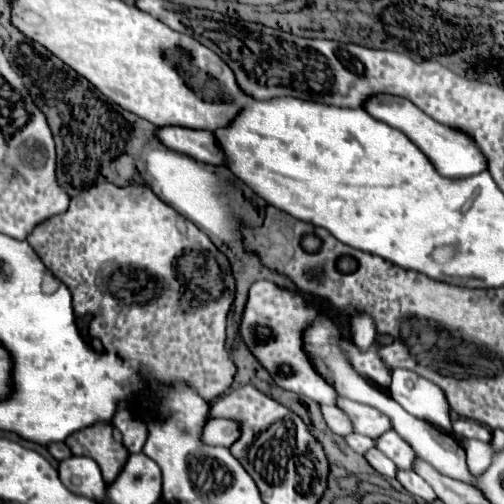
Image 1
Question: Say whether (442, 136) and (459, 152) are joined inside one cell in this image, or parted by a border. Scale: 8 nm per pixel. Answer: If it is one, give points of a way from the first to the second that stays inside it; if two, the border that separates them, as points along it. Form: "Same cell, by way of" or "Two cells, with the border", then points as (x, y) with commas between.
Same cell, by way of (446, 148)

